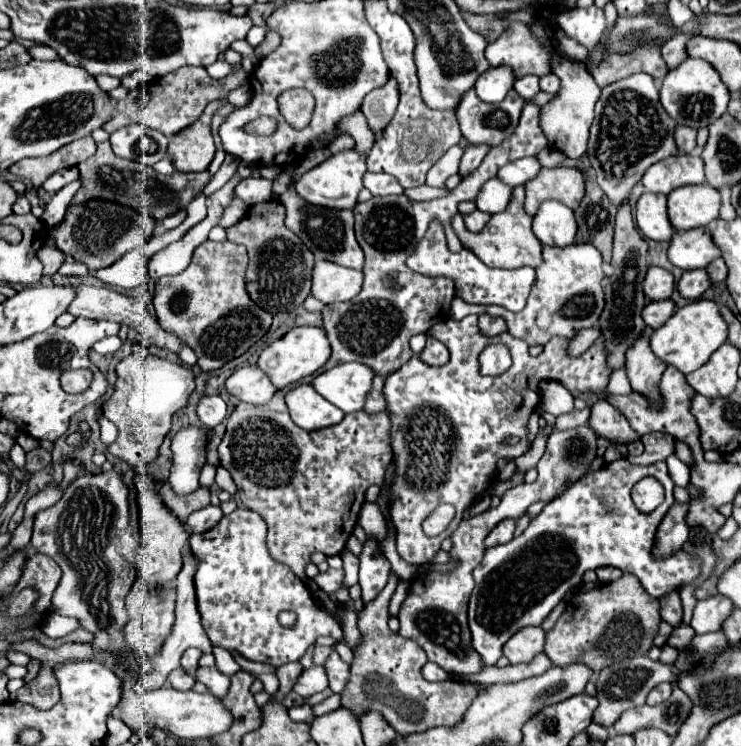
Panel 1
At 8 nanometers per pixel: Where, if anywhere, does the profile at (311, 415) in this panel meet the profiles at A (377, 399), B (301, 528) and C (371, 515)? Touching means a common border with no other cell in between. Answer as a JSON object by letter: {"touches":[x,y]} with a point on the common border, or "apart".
{"A":"apart","B":{"touches":[316,429]},"C":"apart"}

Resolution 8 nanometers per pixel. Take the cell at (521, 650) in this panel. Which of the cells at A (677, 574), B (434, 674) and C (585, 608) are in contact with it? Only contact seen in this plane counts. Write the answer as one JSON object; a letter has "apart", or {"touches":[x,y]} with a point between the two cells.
{"A":{"touches":[516,633]},"B":"apart","C":{"touches":[544,642]}}

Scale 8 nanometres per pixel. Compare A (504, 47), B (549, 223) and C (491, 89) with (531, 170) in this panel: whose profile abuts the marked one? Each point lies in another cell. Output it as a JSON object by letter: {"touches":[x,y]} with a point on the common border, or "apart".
{"A":"apart","B":"apart","C":"apart"}

